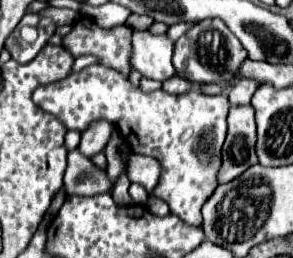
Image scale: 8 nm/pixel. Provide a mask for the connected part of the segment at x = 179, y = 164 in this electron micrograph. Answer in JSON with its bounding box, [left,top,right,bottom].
[34,65,230,227]

